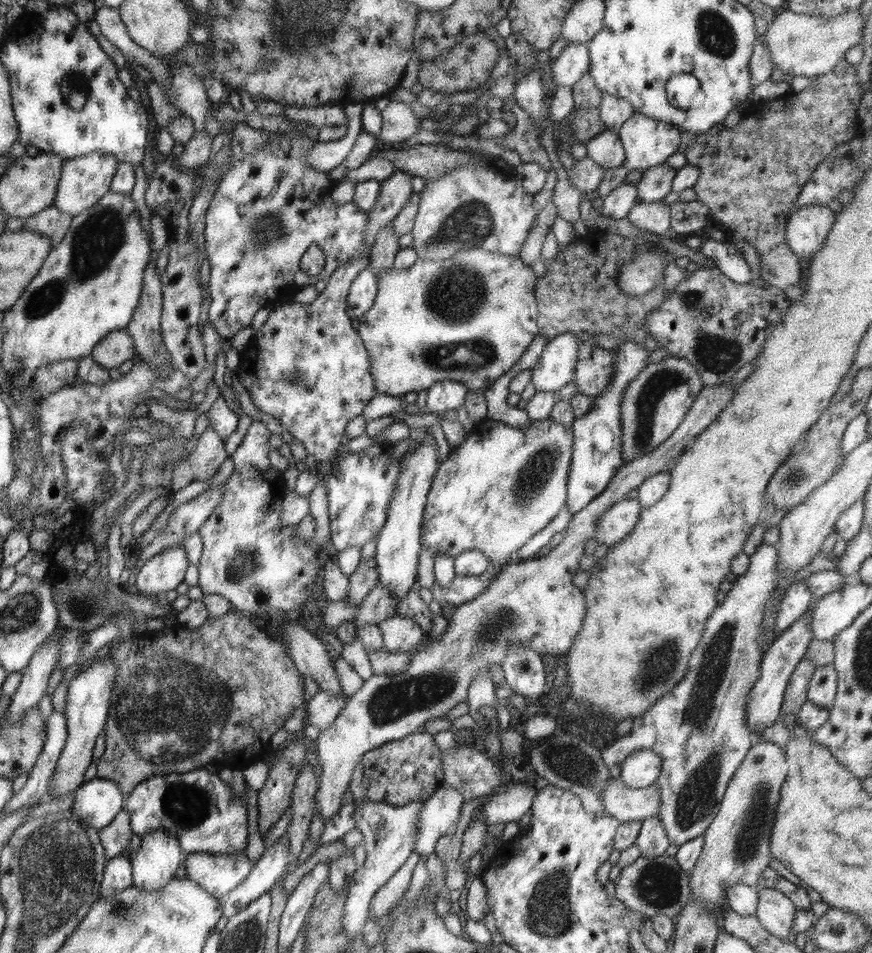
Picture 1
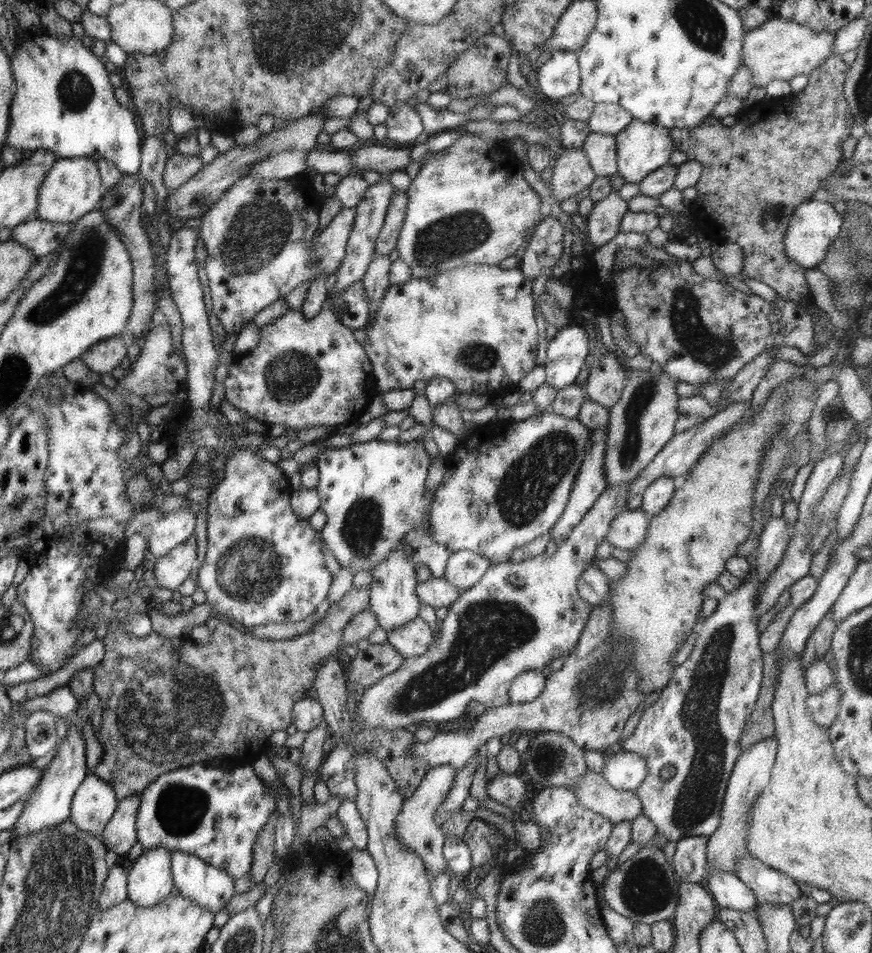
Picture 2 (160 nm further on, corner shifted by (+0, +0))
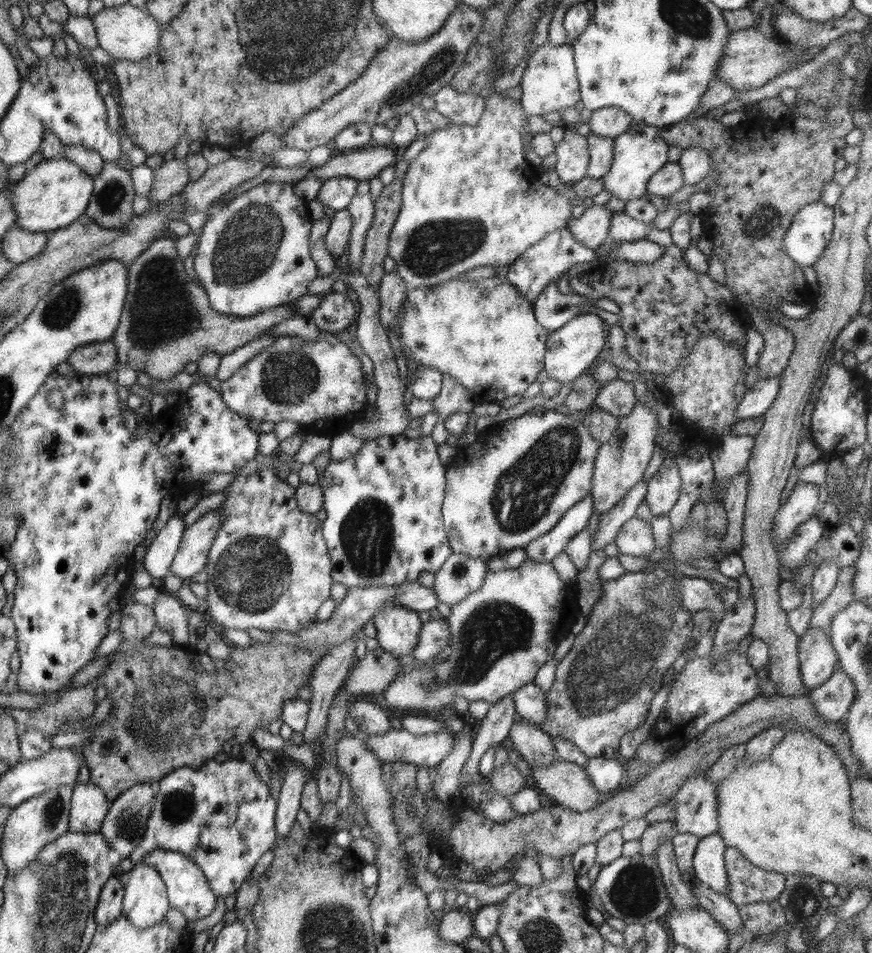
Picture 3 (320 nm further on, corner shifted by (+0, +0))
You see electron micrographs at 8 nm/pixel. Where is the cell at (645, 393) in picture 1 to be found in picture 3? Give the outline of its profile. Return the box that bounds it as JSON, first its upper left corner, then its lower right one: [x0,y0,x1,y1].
[591,400,659,515]

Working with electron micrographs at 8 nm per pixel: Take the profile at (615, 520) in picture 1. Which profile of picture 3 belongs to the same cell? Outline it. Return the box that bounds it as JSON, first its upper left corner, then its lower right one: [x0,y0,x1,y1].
[615,517,658,558]

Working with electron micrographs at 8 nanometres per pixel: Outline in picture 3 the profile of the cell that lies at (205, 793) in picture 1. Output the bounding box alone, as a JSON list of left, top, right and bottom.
[130,757,277,896]

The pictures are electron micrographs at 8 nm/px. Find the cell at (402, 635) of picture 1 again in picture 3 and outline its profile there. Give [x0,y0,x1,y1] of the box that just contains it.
[412,618,451,662]

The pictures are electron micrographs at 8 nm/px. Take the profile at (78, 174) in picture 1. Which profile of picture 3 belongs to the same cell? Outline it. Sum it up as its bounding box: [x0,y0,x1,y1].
[11,159,94,232]

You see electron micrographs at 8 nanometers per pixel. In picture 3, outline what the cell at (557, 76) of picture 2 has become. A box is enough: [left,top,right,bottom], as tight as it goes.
[519,43,581,116]

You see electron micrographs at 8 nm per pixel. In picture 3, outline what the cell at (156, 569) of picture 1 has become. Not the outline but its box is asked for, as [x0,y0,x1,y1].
[171,508,223,579]

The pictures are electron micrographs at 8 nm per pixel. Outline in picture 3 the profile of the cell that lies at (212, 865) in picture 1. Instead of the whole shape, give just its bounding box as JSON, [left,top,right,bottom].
[141,849,218,923]

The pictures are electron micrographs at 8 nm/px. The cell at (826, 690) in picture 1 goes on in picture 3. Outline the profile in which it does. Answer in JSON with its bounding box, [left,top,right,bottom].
[797,629,839,687]

